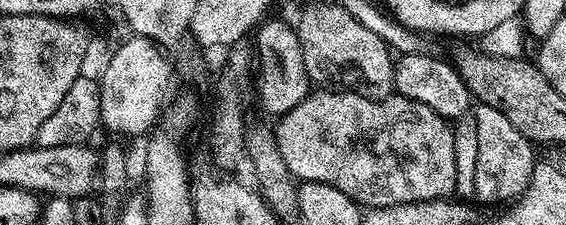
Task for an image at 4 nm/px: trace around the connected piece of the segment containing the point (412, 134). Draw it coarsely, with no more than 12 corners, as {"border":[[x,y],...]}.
{"border":[[317,89],[276,120],[301,181],[365,209],[448,199],[454,128]]}

